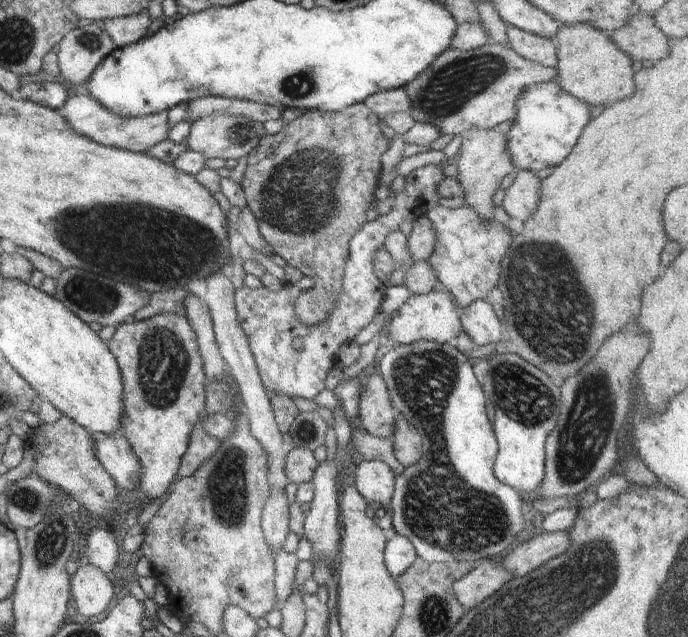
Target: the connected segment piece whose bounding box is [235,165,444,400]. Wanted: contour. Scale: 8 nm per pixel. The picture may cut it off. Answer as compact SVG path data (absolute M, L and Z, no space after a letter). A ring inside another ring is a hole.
M428 165L408 174L405 178L403 191L395 192L396 201L389 214L380 215L376 220L369 221L349 242L348 254L343 270L343 283L335 296L335 303L329 315L315 325L309 325L299 320L294 310L295 301L299 296L312 288L313 280L304 275L300 281L293 284L284 282L282 288L272 291L267 287L250 288L242 285L235 289L235 307L237 317L249 340L259 375L266 394L278 393L287 397L313 398L325 389L326 376L334 362L339 346L349 343L354 336L375 322L374 316L380 309L385 294L384 283L373 271L373 258L377 248L384 247L386 235L399 229L404 220L414 222L419 216L438 205L439 196L436 193L438 183L444 178L441 170ZM302 336L304 344L300 350L294 348L294 340Z

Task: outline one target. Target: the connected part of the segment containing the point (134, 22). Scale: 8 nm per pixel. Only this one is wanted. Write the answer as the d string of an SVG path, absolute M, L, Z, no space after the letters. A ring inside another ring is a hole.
M148 9L115 19L103 19L105 31L117 48L137 43L148 34L152 18Z

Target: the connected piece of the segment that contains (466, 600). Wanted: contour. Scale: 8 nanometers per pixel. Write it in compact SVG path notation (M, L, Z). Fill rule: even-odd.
M479 559L473 569L453 584L456 598L466 610L478 606L483 600L492 596L499 588L512 578L500 560Z

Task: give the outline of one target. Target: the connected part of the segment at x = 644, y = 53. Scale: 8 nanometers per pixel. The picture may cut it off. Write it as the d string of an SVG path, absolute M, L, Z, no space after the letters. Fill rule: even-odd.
M636 10L627 23L610 34L614 44L632 60L656 62L669 55L670 39L656 26L653 16Z

